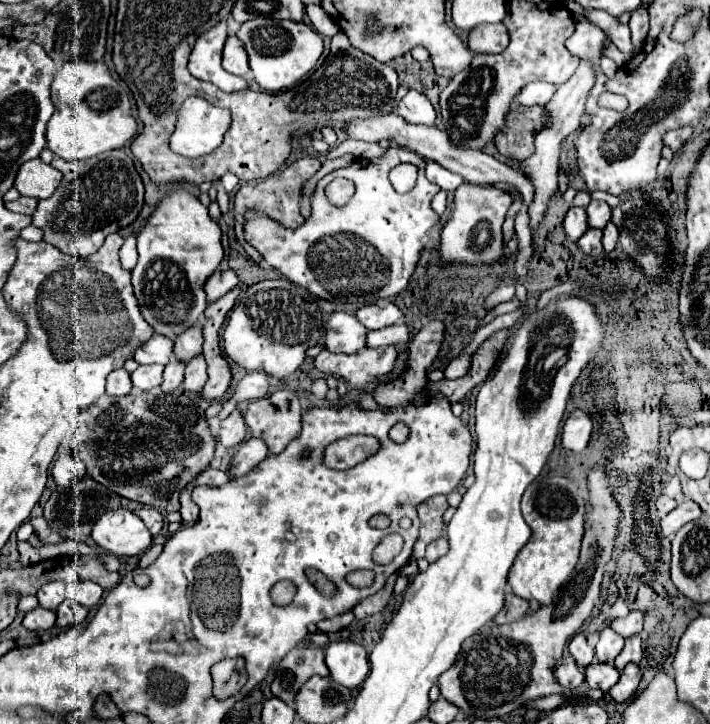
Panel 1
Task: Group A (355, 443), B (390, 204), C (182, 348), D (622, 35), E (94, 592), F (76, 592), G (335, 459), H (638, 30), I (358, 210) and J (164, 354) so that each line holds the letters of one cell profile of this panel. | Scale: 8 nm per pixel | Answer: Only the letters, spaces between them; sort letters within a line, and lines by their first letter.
A G
B I
C
D
E F
H
J

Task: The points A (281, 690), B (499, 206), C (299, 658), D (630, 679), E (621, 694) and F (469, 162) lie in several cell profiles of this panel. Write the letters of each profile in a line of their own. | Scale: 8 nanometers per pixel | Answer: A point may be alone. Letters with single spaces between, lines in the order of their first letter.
A C
B
D E
F

